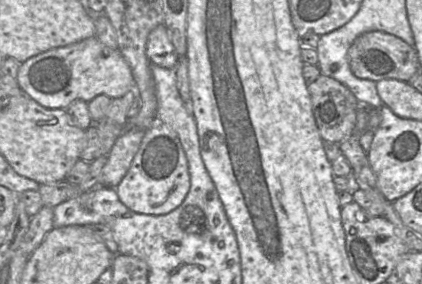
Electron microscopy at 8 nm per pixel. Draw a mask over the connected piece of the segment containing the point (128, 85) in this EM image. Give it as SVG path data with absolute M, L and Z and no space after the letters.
M97 37L88 38L69 46L53 48L29 58L21 63L17 82L26 94L49 109L66 109L76 99L89 102L98 95L106 95L111 99L119 98L134 90L136 86L132 70L120 51L107 47Z

